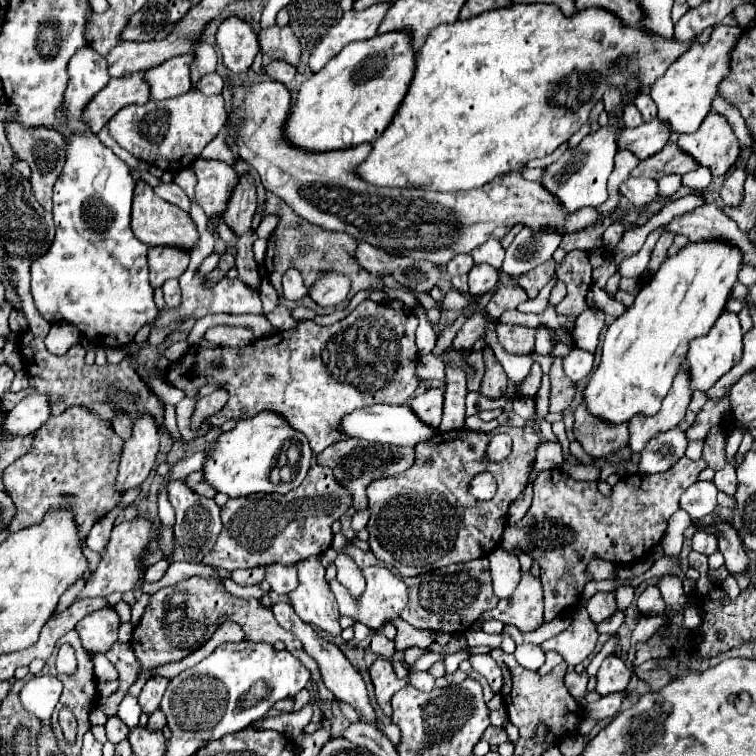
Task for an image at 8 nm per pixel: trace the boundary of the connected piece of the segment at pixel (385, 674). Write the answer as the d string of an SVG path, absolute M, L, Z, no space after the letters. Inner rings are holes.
M383 658L373 662L373 666L369 668L369 674L371 674L371 682L375 686L375 698L377 698L379 708L385 712L385 716L391 716L391 704L389 704L391 696L397 690L401 690L409 680L397 678L393 672L393 666Z

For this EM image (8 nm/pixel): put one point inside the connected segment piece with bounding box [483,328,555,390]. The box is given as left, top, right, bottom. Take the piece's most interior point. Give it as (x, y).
(517, 368)

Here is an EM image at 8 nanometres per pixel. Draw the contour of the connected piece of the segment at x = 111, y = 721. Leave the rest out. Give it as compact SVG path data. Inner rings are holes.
M113 716L107 719L105 729L108 741L112 742L113 744L124 740L128 737L129 734L127 725L121 722L117 716Z

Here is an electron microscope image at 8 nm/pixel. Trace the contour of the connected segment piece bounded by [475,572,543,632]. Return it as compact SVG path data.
M521 572L521 582L515 592L507 600L501 600L495 610L487 612L475 628L481 628L481 624L489 618L501 620L503 624L511 624L523 632L539 628L543 624L541 580L535 578L531 572Z

